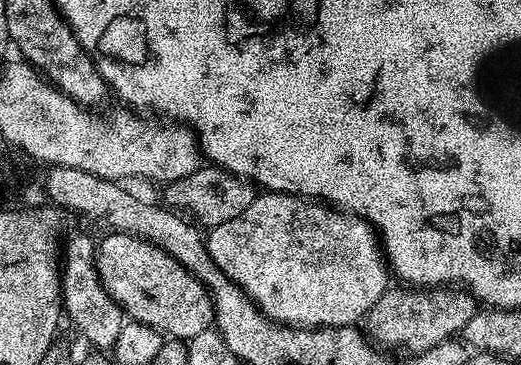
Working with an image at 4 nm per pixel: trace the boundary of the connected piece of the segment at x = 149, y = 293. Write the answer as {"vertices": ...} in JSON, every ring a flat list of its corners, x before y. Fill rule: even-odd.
{"vertices":[[112,231,106,235,95,246,95,269,107,293,130,319,153,326,164,337,184,342,214,325,215,307,210,292,177,258,140,236]]}

